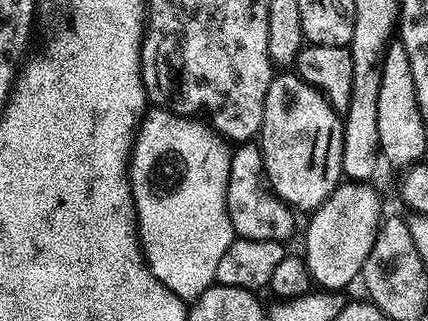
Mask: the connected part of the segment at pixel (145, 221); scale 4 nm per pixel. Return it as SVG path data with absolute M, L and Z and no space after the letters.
M152 107L139 121L135 133L129 175L135 213L139 219L139 245L143 247L143 256L156 278L185 302L194 302L215 283L217 262L221 262L225 250L229 250L237 238L227 213L232 151L232 145L210 123L199 118L179 116L167 108Z

